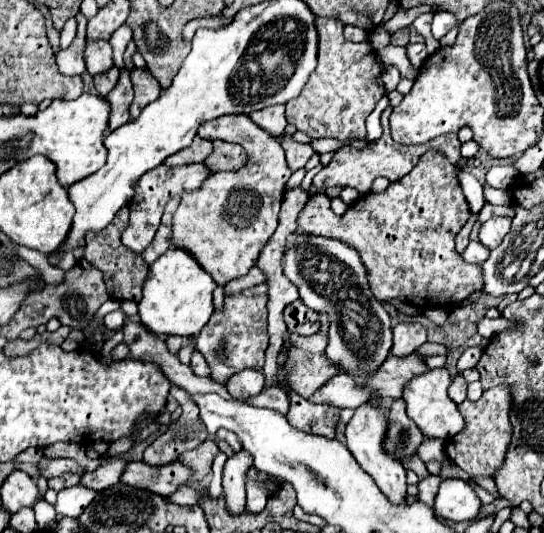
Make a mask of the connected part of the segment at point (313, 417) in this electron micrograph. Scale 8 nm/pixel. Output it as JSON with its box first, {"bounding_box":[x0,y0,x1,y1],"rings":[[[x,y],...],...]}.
{"bounding_box":[277,364,341,438],"rings":[[[285,364],[277,372],[277,382],[283,386],[283,390],[289,396],[291,406],[287,412],[287,420],[295,428],[301,428],[301,430],[313,432],[313,434],[321,434],[321,436],[329,436],[329,438],[335,436],[341,408],[331,408],[331,404],[311,404],[309,400],[305,400],[297,392],[293,392],[287,384]]]}

